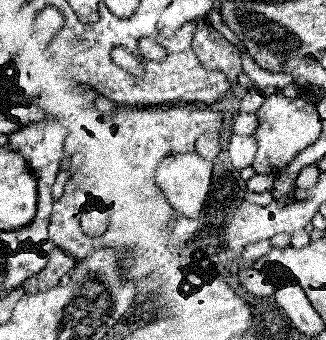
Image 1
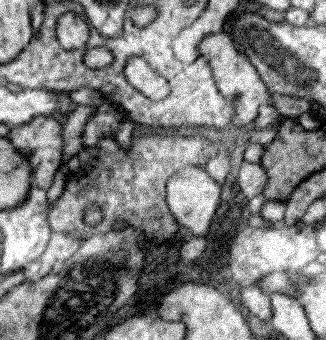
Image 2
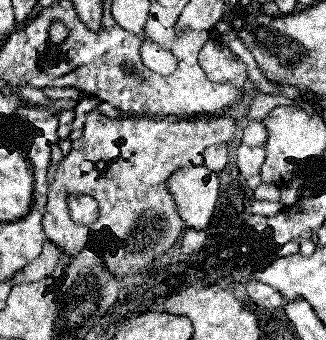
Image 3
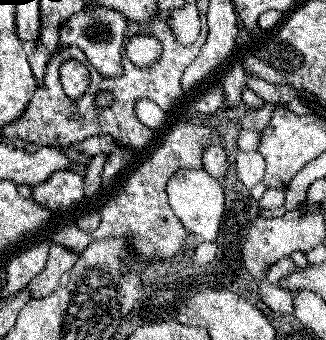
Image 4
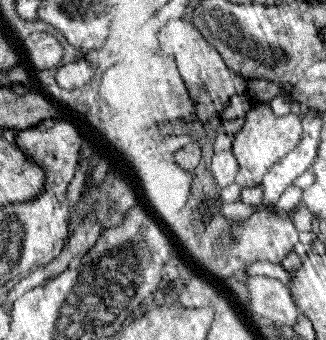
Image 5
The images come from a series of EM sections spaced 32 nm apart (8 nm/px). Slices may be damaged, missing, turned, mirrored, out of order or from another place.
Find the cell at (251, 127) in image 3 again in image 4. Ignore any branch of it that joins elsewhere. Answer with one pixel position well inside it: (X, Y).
(248, 140)

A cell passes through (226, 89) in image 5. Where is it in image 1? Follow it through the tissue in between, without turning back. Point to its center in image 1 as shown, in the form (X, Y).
(213, 51)

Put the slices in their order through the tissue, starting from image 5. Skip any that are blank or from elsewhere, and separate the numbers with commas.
5, 2, 4, 1, 3

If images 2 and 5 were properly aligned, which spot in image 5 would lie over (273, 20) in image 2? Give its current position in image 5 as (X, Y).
(239, 4)

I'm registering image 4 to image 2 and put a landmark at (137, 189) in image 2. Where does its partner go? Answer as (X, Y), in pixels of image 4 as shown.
(134, 191)

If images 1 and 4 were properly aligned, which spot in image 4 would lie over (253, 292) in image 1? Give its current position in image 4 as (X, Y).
(277, 311)

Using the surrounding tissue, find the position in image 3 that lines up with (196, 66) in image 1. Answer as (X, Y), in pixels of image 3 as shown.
(203, 77)

